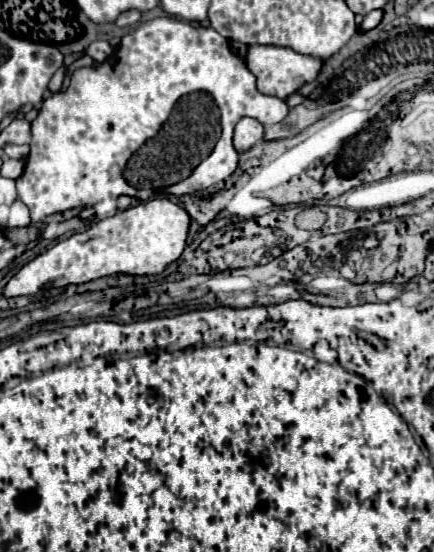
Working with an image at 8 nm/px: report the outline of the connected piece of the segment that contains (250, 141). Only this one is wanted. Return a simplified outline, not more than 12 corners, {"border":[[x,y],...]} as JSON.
{"border":[[241,118],[233,136],[235,150],[247,152],[263,140],[263,124]]}

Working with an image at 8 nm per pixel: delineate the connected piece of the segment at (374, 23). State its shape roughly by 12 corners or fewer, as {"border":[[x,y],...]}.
{"border":[[371,10],[359,24],[359,32],[377,28],[383,20],[383,10]]}

